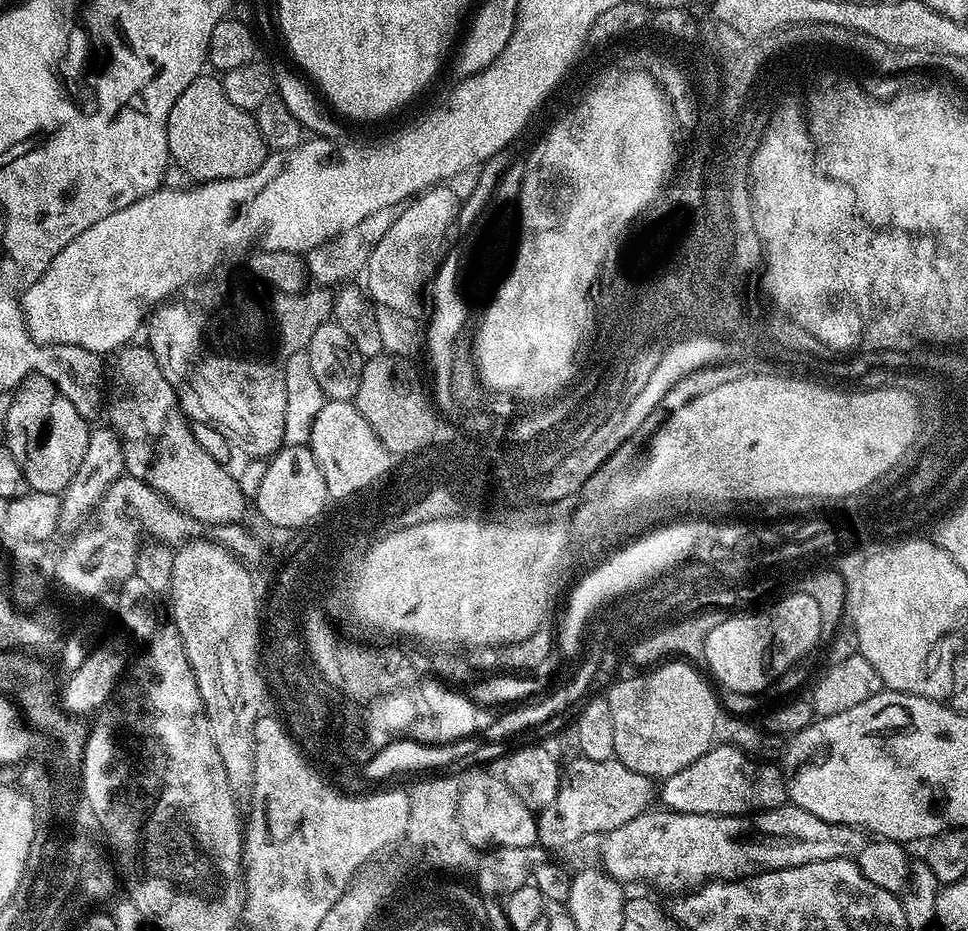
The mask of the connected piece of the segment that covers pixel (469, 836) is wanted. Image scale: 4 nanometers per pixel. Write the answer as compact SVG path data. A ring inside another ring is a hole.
M480 772L463 781L463 788L457 798L457 822L461 824L461 832L466 842L478 849L495 847L530 847L537 843L536 816L533 809L527 808L510 790L508 783L499 775L491 776L488 772Z

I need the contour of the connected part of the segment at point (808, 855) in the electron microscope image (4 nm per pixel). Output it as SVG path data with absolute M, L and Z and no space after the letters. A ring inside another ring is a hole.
M791 802L781 808L743 816L659 811L643 812L638 818L626 822L626 826L618 826L599 837L600 852L604 855L603 867L614 879L621 882L645 880L648 884L657 884L660 888L669 888L675 894L680 894L715 878L721 881L735 880L774 868L797 868L810 862L856 860L870 843L863 828L856 828L853 824L831 824L818 818L818 814L810 814L810 810L802 810Z

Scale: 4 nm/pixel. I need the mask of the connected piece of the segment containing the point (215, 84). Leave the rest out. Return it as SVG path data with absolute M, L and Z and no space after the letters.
M201 74L178 94L168 119L168 155L196 182L233 180L254 174L270 155L251 112L243 112L226 98L223 83L215 75Z

